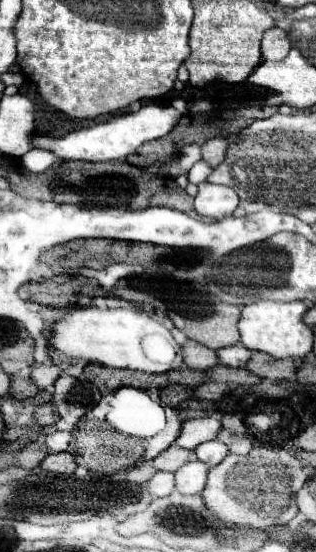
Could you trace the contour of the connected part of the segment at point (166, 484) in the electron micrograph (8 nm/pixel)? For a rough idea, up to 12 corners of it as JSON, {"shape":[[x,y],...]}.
{"shape":[[158,472],[146,482],[154,496],[168,496],[174,490],[174,474]]}

